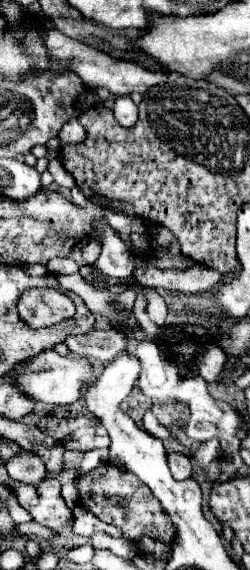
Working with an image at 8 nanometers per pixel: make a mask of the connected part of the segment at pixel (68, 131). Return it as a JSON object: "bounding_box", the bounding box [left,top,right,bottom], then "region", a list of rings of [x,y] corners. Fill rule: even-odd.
{"bounding_box":[58,116,84,144],"region":[[[74,116],[68,124],[64,124],[64,126],[62,126],[62,130],[58,132],[58,136],[62,138],[62,142],[64,142],[64,144],[80,142],[80,140],[84,138],[84,132],[82,132],[82,128],[80,128],[80,124],[78,124],[78,116]]]}

